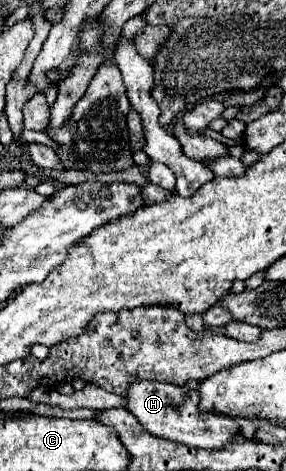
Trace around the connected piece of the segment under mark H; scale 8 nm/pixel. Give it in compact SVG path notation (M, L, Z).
M143 380L137 384L129 384L129 392L125 394L125 408L139 420L139 424L153 436L161 436L185 446L221 450L225 448L237 434L241 434L241 426L227 416L217 414L201 414L197 404L197 390L187 390L183 386L165 384L157 380Z

